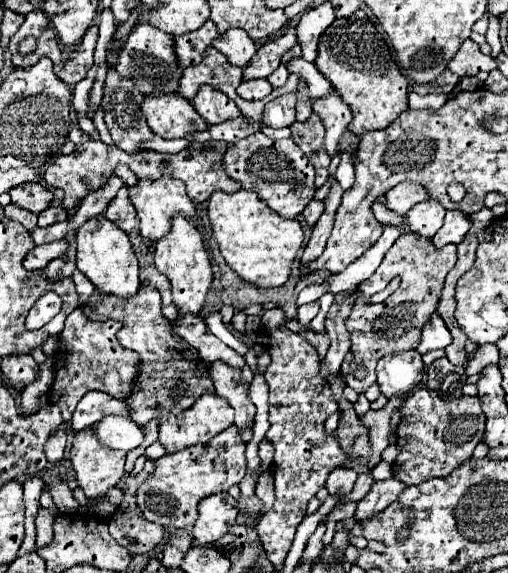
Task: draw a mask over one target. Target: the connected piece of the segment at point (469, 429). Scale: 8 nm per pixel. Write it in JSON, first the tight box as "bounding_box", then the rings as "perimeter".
{"bounding_box":[392,387,486,485],"perimeter":[[[420,387],[414,389],[400,407],[402,419],[396,431],[398,457],[392,465],[394,479],[404,485],[418,485],[434,477],[446,477],[466,459],[482,441],[486,417],[478,397],[458,397],[442,401],[434,391]]]}

